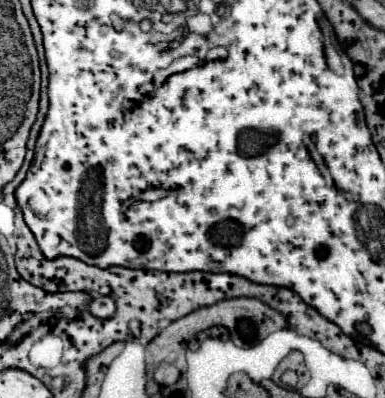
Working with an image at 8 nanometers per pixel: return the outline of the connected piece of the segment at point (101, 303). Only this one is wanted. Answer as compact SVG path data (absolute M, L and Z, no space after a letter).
M98 296L98 298L94 298L94 300L88 304L88 308L90 308L90 312L92 312L96 318L110 318L110 316L114 316L114 310L116 310L114 300L112 300L110 296Z

